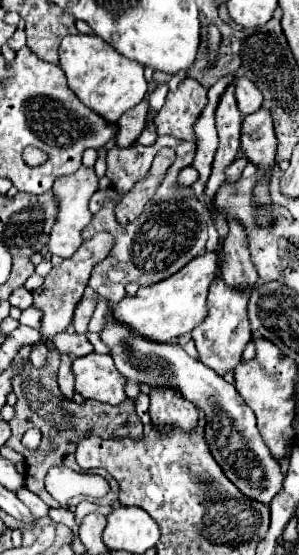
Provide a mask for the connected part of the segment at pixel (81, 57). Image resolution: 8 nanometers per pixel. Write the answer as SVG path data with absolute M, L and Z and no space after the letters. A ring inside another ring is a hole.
M65 36L59 46L59 66L67 76L69 90L95 114L101 114L105 122L119 122L121 114L137 106L147 94L143 66L119 54L99 36Z

